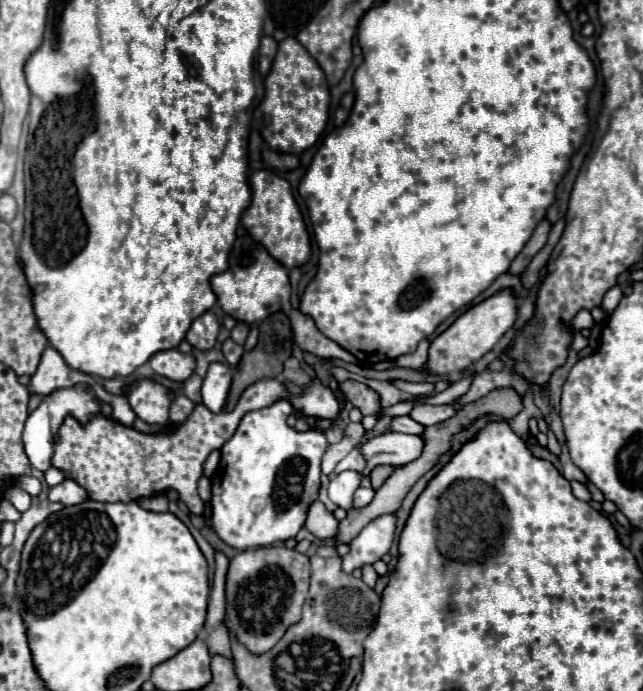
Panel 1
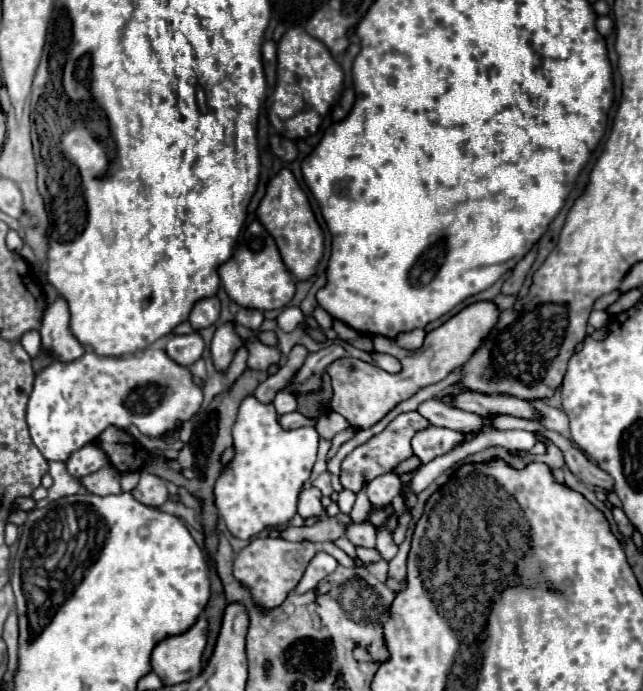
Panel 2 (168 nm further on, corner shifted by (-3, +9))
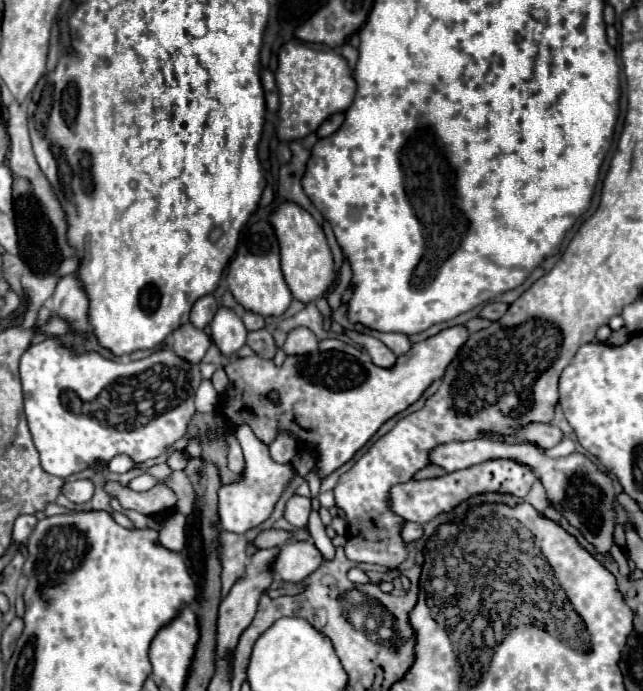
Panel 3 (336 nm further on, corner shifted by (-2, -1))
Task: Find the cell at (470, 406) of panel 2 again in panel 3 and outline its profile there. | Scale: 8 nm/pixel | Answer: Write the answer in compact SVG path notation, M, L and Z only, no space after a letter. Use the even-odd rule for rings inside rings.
M531 422L531 424L525 424L517 430L517 434L523 438L523 440L531 440L535 442L539 448L553 448L555 444L561 442L563 438L563 432L553 426L553 424L545 424L545 422Z

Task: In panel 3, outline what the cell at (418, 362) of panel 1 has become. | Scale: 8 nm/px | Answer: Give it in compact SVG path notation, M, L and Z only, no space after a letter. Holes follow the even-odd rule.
M355 326L359 332L365 332L365 334L371 334L375 338L379 338L395 356L401 356L401 354L407 354L411 350L411 342L409 342L409 336L405 334L379 334L379 332L371 332L371 330L365 330L363 326Z

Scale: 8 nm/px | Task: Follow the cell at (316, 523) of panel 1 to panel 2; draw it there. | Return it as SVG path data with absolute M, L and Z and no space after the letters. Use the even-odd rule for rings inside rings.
M306 486L298 496L298 514L306 520L312 516L326 516L326 510L320 504L320 490L314 486Z

